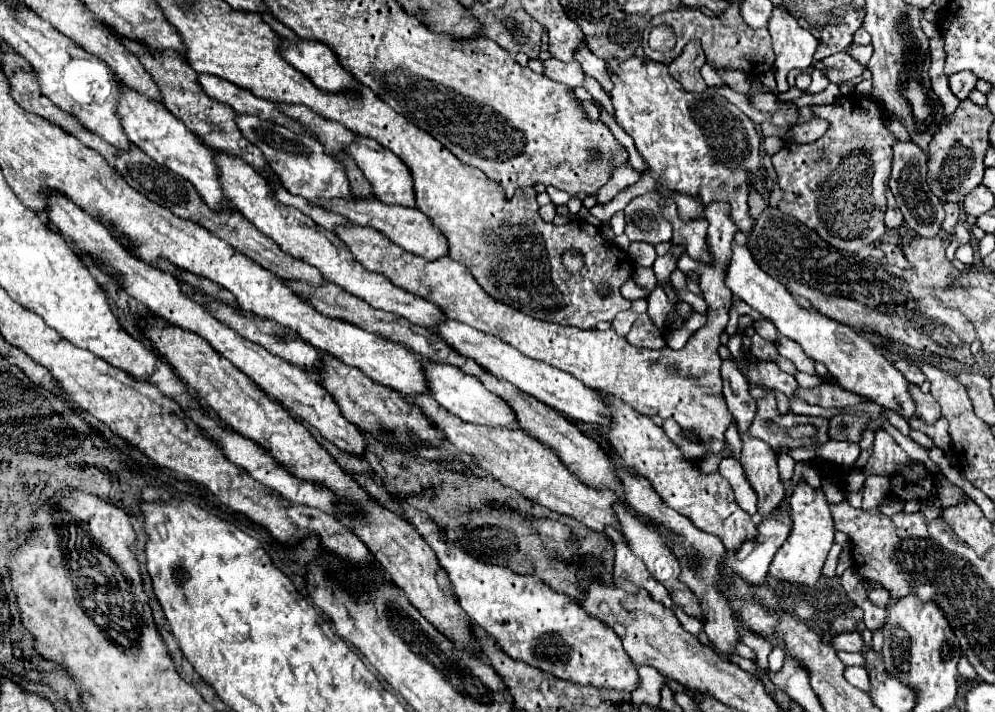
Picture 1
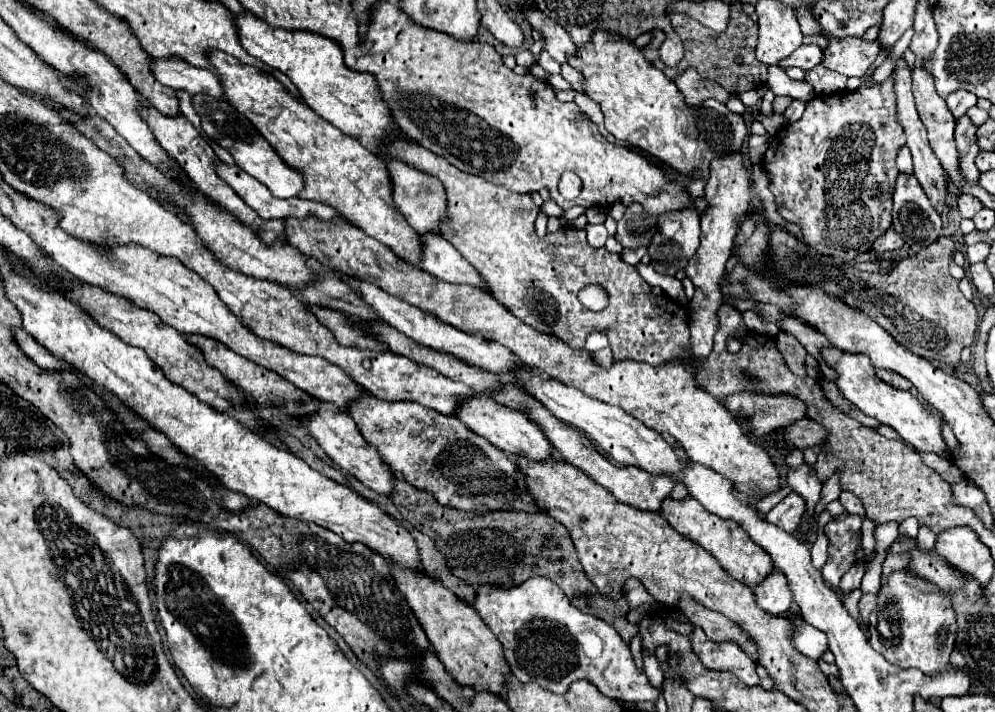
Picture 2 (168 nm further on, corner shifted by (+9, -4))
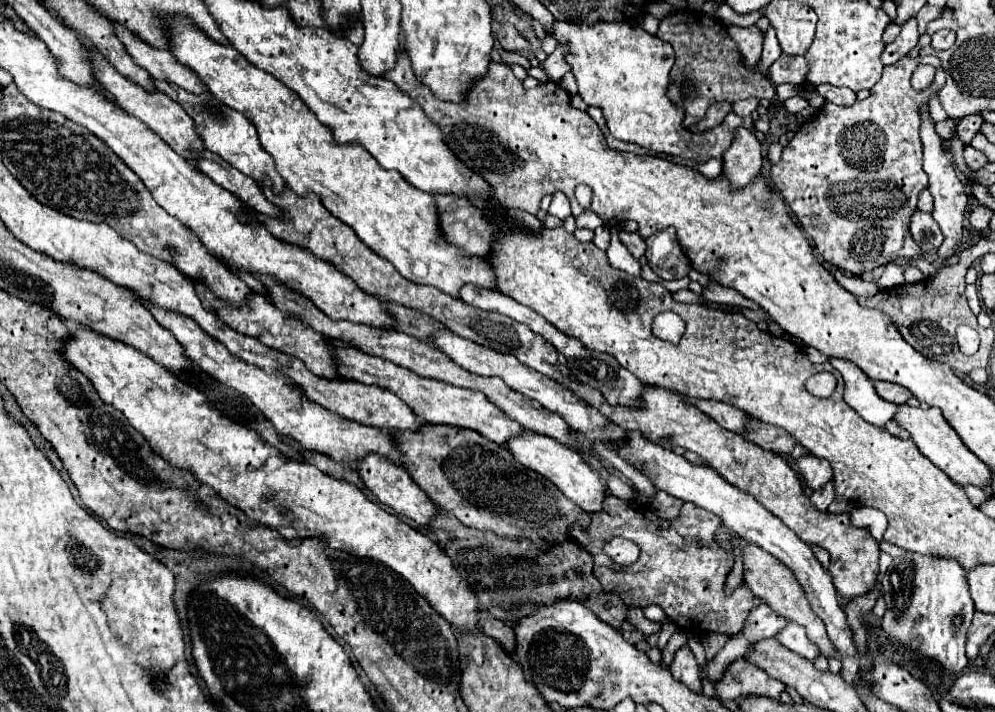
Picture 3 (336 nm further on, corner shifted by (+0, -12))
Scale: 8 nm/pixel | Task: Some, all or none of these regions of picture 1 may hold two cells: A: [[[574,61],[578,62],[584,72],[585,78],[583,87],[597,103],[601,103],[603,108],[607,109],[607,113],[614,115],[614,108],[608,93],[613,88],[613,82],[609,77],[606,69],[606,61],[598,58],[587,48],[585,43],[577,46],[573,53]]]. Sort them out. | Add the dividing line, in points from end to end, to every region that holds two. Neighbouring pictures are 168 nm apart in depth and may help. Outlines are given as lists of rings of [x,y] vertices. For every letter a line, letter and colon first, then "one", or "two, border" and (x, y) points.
A: two, border (585, 75), (590, 75), (607, 93)

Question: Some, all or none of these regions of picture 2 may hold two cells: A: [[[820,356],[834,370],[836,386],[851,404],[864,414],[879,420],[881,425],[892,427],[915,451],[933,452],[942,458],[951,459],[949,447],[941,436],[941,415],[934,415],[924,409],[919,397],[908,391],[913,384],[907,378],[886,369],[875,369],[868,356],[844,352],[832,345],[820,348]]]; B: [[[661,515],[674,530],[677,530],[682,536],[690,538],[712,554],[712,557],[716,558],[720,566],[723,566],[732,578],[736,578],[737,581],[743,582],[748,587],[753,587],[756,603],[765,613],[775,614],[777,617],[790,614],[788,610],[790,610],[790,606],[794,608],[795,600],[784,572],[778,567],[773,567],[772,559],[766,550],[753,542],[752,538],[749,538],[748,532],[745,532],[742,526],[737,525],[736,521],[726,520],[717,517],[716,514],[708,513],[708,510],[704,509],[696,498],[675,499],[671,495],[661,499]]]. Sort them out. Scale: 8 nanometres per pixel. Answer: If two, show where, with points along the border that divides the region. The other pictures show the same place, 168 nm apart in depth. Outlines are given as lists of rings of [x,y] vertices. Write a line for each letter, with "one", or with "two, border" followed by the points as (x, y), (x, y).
A: two, border (876, 369), (875, 374), (889, 385), (907, 391)
B: two, border (773, 567), (771, 572), (753, 587)

